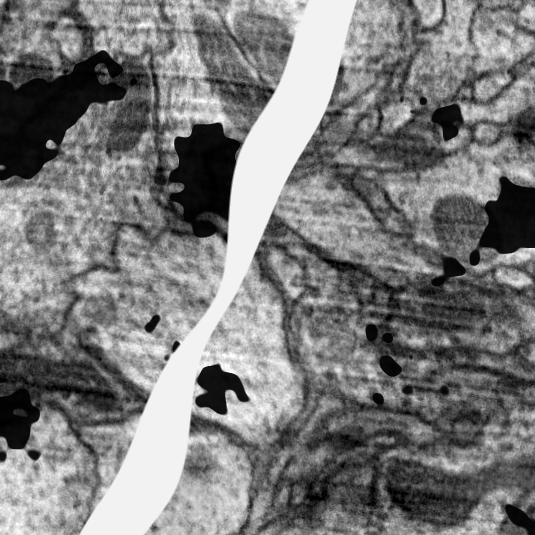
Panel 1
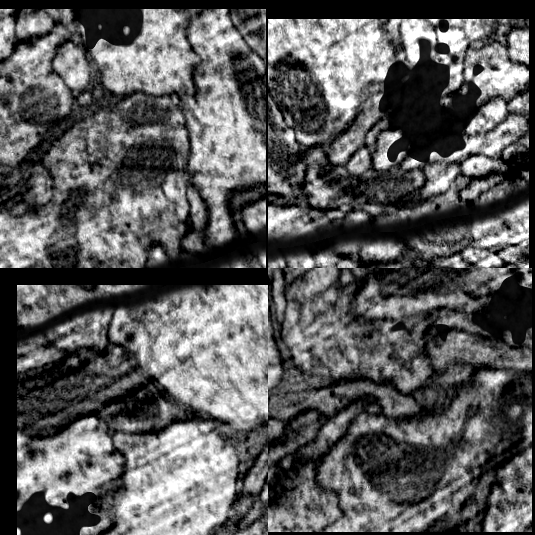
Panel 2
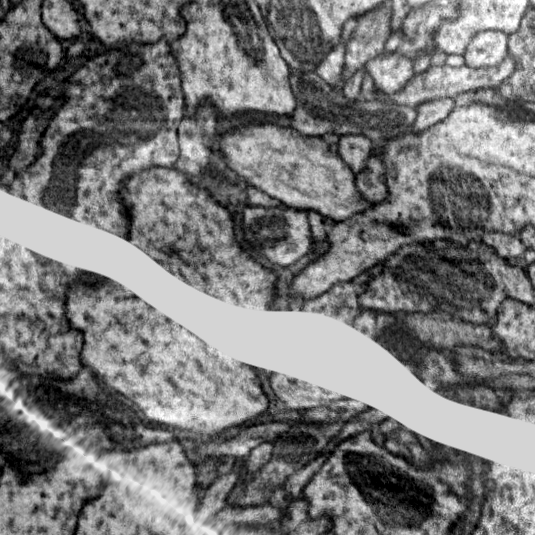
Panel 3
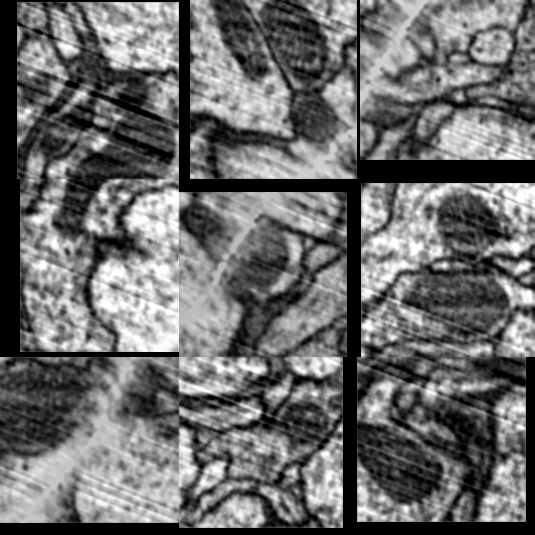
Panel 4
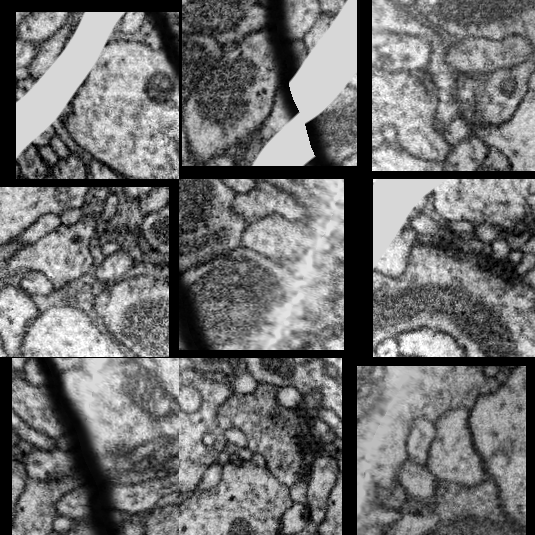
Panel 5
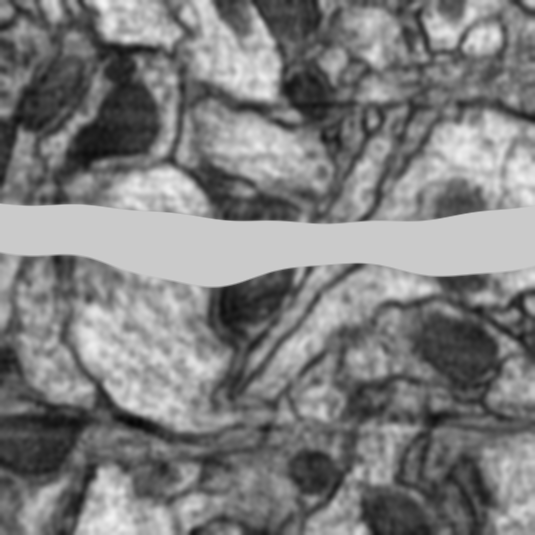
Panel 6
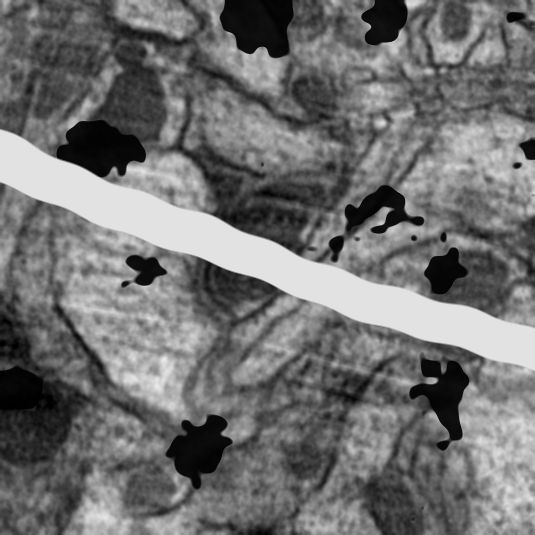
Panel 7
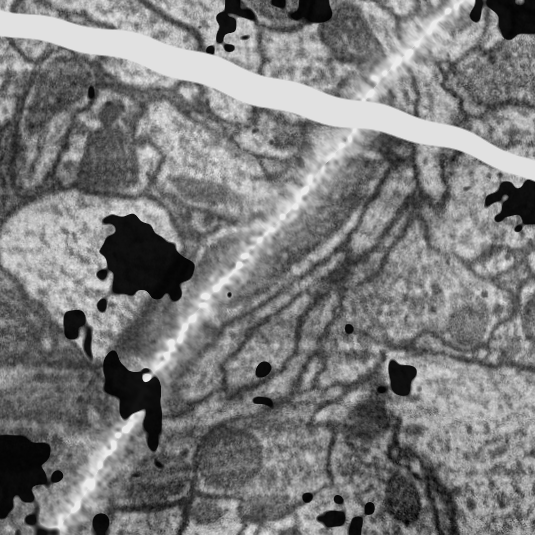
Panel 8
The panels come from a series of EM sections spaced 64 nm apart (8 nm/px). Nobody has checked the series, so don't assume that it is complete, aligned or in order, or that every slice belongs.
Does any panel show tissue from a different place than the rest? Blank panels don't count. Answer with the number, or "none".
5

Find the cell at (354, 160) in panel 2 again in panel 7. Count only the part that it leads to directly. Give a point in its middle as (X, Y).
(355, 77)

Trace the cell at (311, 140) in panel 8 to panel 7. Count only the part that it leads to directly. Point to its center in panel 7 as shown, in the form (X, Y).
(375, 98)

